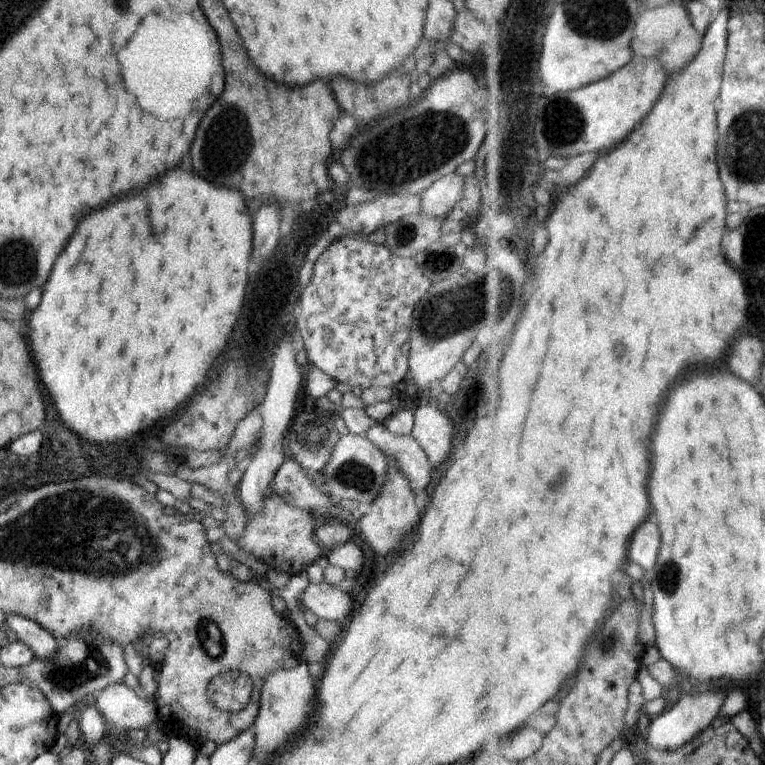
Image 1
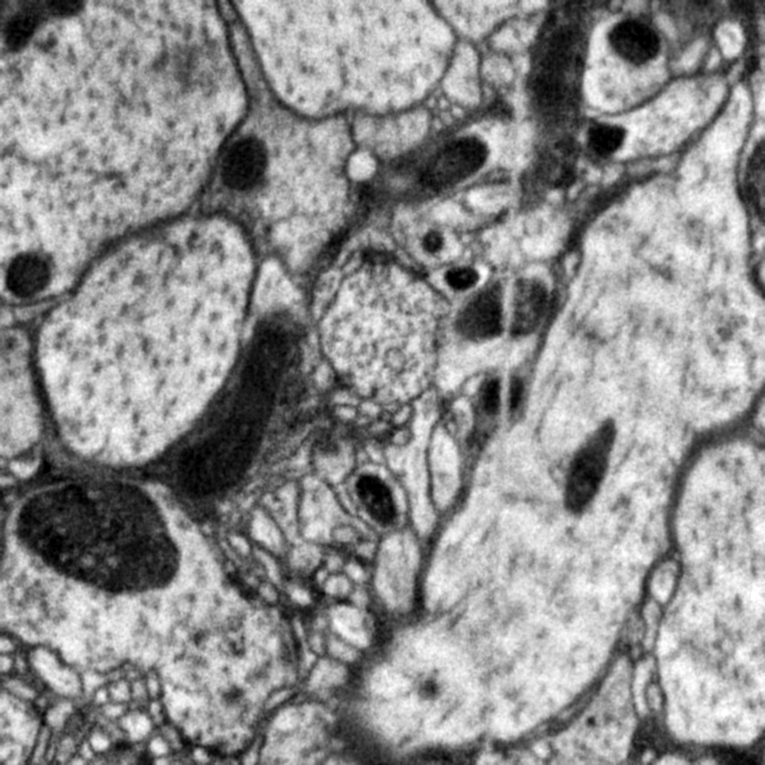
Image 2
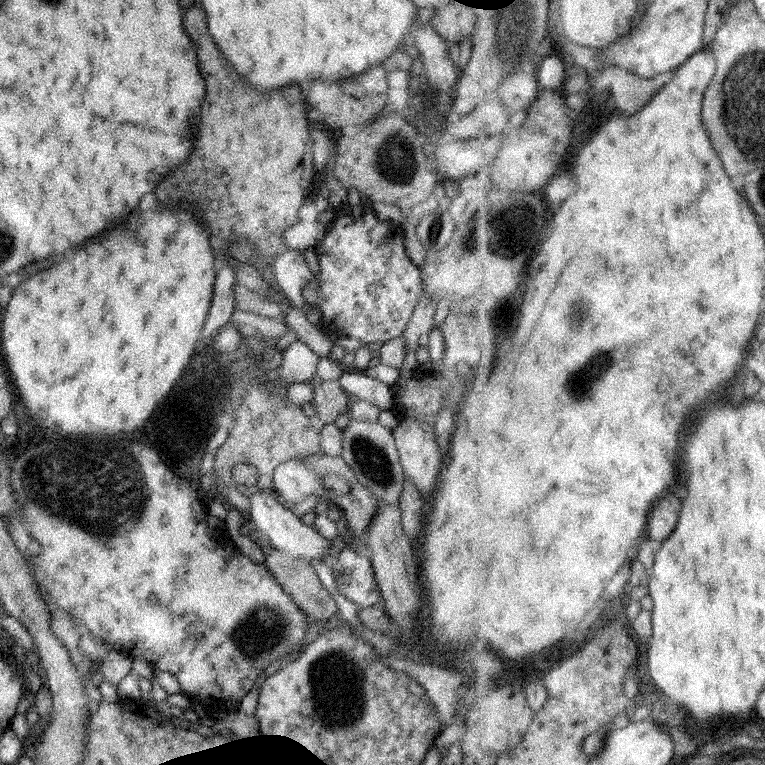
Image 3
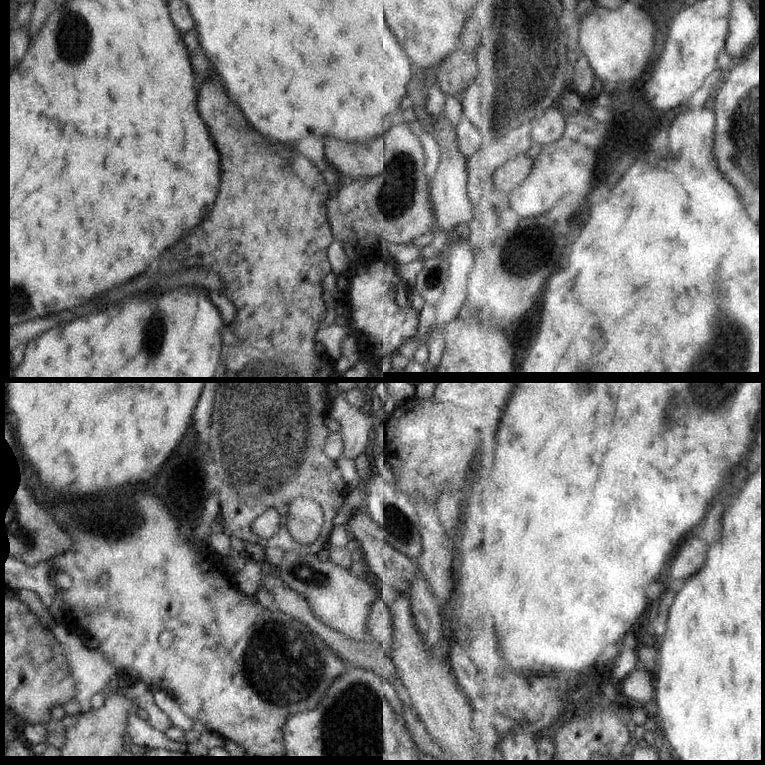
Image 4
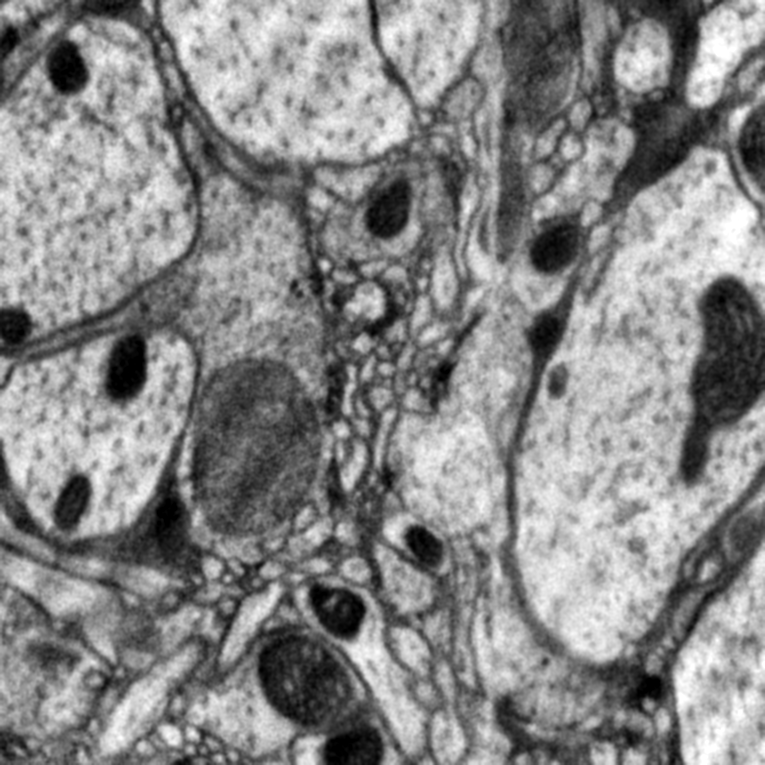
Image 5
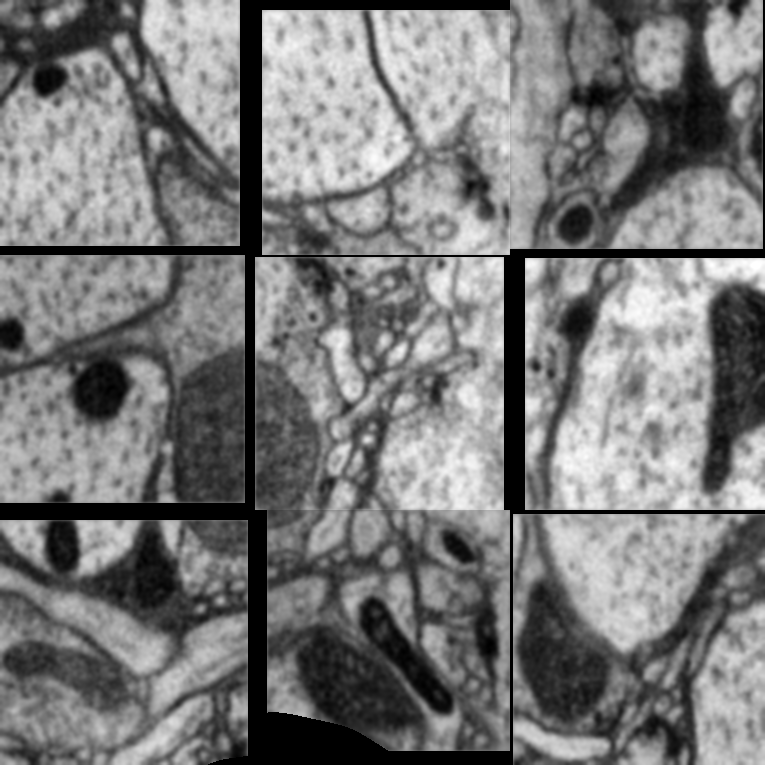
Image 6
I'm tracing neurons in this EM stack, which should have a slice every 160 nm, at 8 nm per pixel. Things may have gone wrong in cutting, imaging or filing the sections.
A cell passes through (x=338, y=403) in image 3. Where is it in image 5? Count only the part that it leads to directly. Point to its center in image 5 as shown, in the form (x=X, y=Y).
(x=357, y=467)

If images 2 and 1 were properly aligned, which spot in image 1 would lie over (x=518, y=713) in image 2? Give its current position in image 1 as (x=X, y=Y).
(x=521, y=692)

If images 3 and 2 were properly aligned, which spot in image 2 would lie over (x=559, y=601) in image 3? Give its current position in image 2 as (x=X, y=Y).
(x=570, y=667)

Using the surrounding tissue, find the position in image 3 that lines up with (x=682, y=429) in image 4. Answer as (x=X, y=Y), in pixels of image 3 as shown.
(x=677, y=393)

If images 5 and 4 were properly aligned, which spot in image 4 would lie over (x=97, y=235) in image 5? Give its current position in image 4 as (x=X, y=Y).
(x=107, y=229)

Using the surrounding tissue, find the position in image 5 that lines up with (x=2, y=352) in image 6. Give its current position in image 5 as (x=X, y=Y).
(x=12, y=359)

